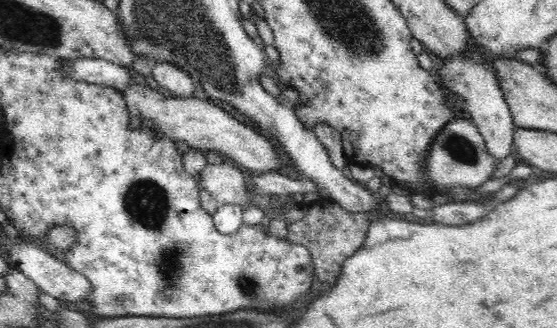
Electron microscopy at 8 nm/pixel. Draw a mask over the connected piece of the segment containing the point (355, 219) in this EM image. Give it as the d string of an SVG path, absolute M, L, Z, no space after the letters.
M320 197L307 207L306 215L298 221L287 224L287 242L305 246L314 264L314 276L325 285L333 285L341 276L345 260L351 258L366 238L371 224L371 211L349 213L327 197Z

